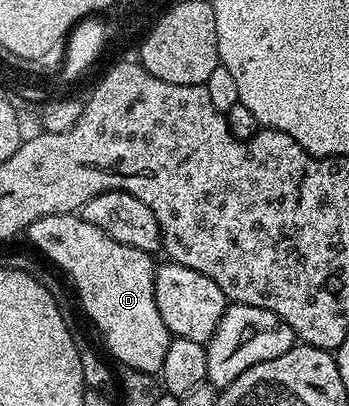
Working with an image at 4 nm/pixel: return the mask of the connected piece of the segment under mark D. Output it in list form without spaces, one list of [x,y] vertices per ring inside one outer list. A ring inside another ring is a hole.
[[[69,212],[36,218],[24,236],[51,260],[49,263],[55,269],[63,268],[70,275],[87,318],[98,327],[107,350],[119,360],[119,365],[151,374],[161,373],[172,337],[168,326],[164,326],[164,318],[160,318],[154,297],[155,257],[136,250],[136,246],[116,242],[116,238],[104,234],[104,230],[92,226],[92,222]]]

